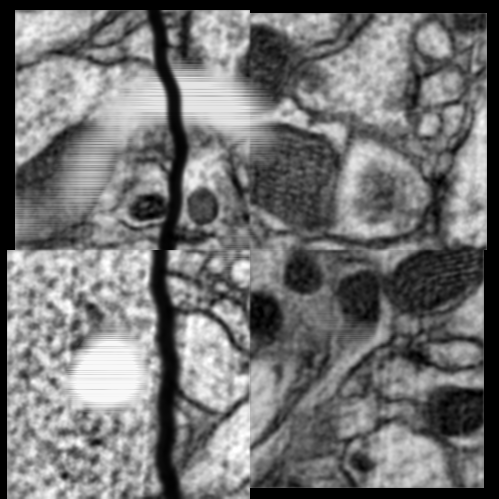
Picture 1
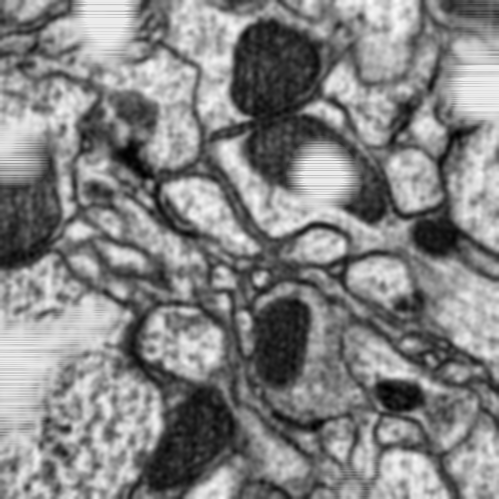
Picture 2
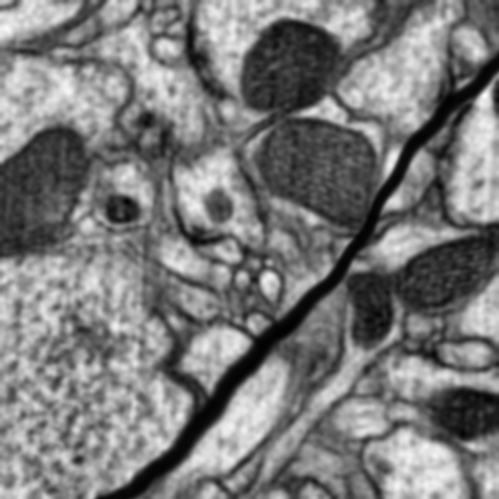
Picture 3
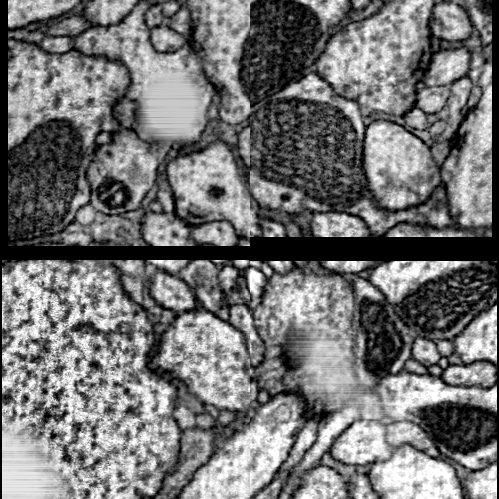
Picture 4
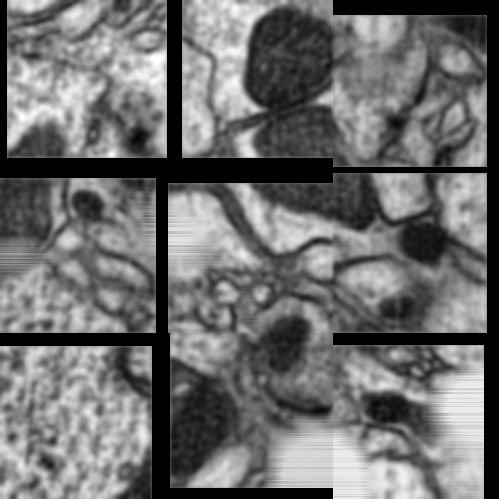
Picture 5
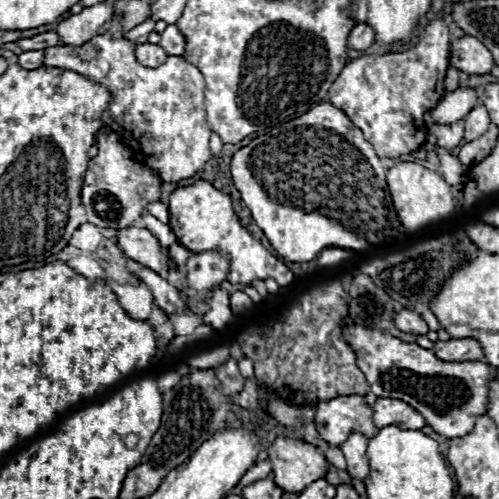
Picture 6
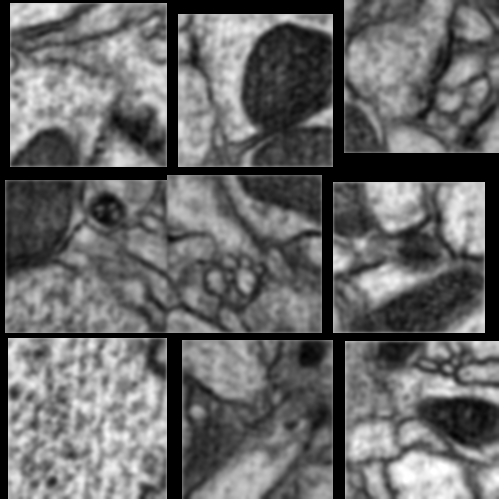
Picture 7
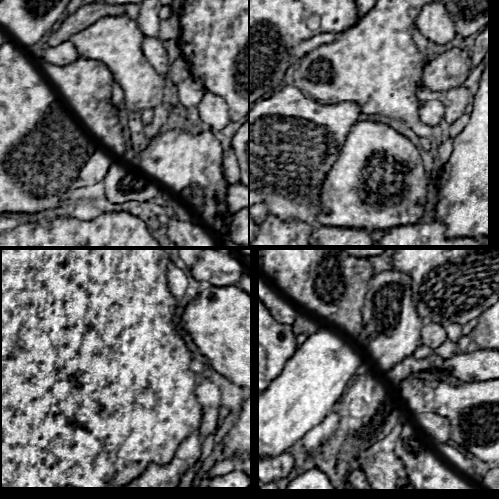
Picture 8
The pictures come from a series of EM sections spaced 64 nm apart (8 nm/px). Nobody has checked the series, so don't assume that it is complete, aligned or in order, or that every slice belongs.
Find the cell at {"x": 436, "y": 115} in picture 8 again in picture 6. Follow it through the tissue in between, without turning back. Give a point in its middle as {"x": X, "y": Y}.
{"x": 448, "y": 137}

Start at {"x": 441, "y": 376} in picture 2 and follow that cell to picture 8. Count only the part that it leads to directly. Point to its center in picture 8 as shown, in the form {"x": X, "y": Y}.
{"x": 483, "y": 366}

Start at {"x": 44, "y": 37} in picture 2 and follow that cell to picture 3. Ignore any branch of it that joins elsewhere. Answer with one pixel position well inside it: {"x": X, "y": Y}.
{"x": 120, "y": 6}

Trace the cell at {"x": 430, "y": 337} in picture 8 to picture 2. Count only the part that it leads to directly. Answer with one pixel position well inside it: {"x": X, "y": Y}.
{"x": 409, "y": 347}

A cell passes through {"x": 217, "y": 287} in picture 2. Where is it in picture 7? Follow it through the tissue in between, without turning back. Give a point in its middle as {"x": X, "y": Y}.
{"x": 215, "y": 280}

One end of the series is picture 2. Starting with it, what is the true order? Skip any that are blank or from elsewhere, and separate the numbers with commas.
2, 5, 6, 7, 4, 3, 1, 8

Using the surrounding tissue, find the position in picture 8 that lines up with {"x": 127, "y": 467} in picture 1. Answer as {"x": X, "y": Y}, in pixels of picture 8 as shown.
{"x": 104, "y": 453}

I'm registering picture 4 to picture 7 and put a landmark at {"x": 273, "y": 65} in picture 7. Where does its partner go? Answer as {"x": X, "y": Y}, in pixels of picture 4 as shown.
{"x": 253, "y": 38}

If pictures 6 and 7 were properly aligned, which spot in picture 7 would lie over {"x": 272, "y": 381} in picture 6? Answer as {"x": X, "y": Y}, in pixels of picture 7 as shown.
{"x": 298, "y": 408}

